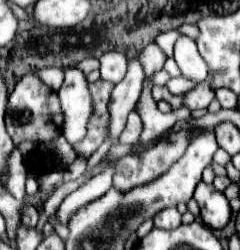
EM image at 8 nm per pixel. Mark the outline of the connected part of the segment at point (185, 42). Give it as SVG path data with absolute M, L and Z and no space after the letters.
M180 37L176 41L176 45L174 45L174 61L178 63L182 75L188 77L188 79L204 81L206 75L208 75L208 65L200 57L200 53L196 49L196 43L190 37Z

